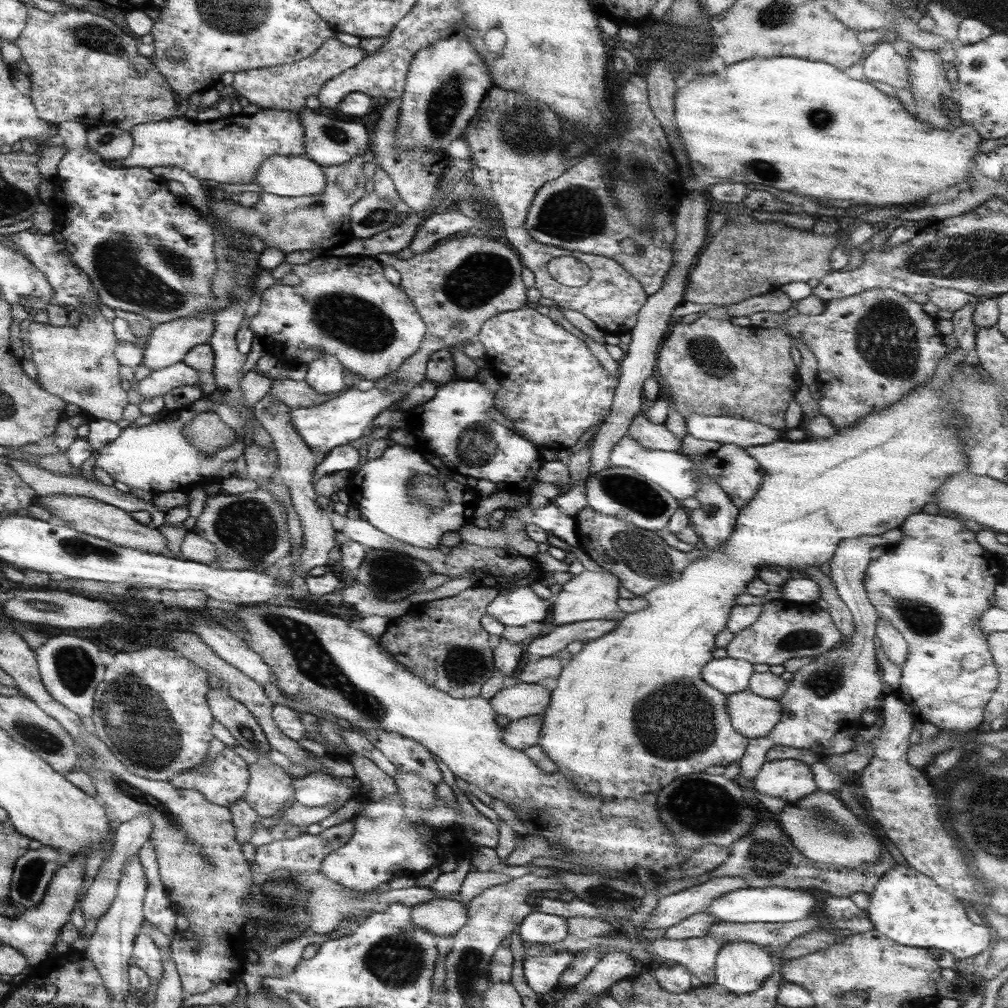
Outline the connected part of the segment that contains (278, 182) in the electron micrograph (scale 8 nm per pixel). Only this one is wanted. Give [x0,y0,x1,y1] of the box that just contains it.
[255,156,326,196]

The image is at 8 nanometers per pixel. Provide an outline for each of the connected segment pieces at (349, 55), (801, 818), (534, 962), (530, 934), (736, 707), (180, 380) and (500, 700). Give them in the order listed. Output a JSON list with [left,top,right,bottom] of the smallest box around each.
[[233,37,368,113],[777,792,881,868],[524,952,574,996],[520,911,568,946],[727,690,783,739],[132,365,199,403],[490,682,551,721]]

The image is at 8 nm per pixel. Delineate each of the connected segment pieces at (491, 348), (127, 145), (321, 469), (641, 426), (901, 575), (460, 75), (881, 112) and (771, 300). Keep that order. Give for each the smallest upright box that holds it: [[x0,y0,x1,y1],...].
[[478,306,619,451],[87,125,133,160],[313,443,360,483],[627,409,681,452],[864,514,1006,738],[395,30,490,152],[676,56,983,206],[727,288,792,317]]

